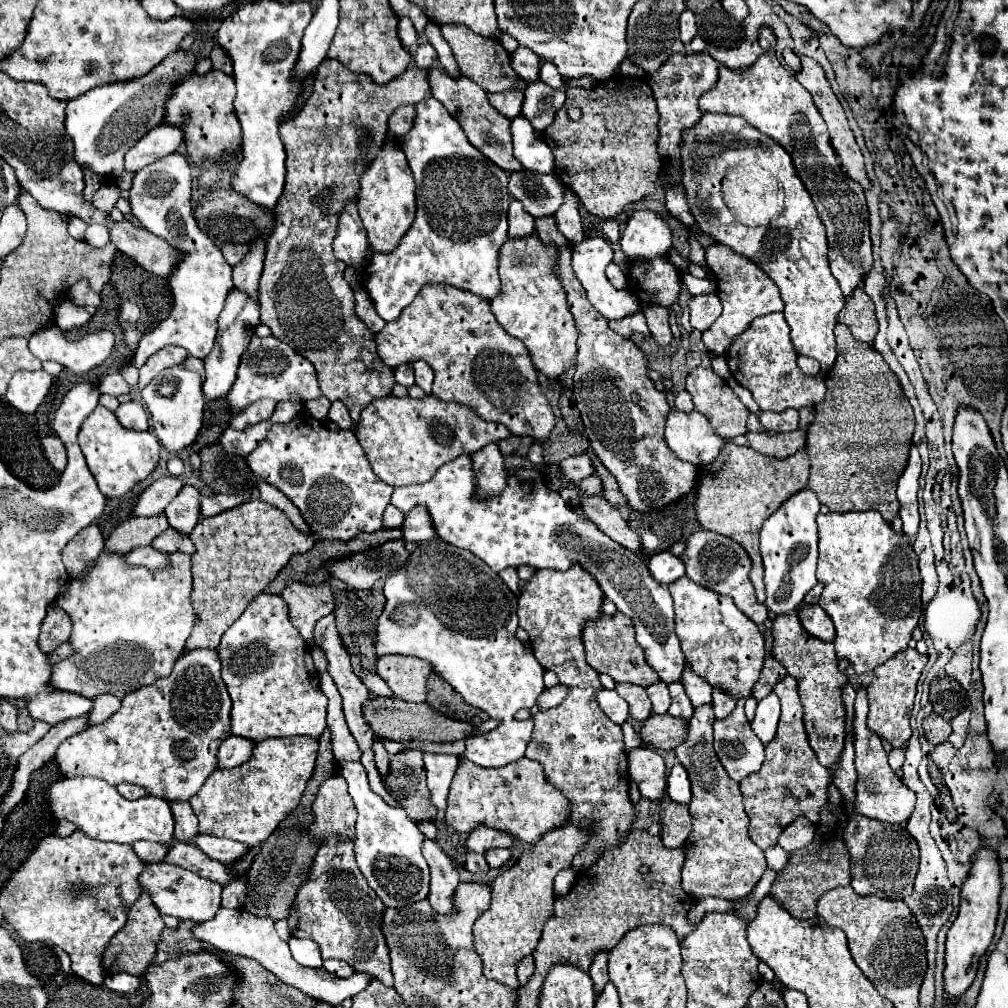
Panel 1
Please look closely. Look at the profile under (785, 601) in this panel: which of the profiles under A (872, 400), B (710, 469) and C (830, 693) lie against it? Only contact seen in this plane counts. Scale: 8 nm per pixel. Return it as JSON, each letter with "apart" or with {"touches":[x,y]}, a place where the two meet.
{"A":{"touches":[815,494]},"B":{"touches":[758,541]},"C":{"touches":[786,612]}}

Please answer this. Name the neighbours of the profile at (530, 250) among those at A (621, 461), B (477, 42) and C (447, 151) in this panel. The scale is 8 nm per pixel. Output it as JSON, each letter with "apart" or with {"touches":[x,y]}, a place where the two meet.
{"A":{"touches":[562,286]},"B":"apart","C":{"touches":[496,269]}}

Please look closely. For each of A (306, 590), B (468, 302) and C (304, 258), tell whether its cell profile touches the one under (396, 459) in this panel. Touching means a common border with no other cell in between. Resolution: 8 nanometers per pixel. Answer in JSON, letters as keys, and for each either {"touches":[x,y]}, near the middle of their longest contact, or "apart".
{"A":"apart","B":{"touches":[475,411]},"C":{"touches":[369,403]}}

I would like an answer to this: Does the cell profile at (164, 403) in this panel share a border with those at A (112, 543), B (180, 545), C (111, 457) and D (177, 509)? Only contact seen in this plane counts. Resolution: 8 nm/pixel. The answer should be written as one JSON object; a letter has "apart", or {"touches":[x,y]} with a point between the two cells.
{"A":"apart","B":"apart","C":{"touches":[157,439]},"D":"apart"}

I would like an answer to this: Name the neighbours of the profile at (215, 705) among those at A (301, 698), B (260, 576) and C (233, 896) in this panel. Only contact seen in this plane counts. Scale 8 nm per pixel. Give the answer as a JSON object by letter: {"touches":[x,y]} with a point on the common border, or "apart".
{"A":{"touches":[226,690]},"B":{"touches":[201,647]},"C":"apart"}

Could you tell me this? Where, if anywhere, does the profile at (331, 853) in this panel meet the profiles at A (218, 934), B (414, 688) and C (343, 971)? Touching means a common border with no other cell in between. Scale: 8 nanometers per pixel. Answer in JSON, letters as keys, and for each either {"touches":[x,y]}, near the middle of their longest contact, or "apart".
{"A":{"touches":[365,972]},"B":"apart","C":{"touches":[343,961]}}

